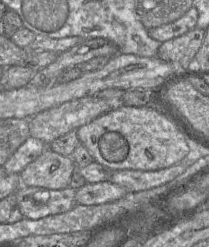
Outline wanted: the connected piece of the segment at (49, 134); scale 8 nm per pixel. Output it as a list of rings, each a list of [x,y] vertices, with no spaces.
[[[97,96],[65,102],[30,118],[30,137],[37,138],[49,145],[55,139],[70,131],[76,131],[110,110],[109,103]]]

